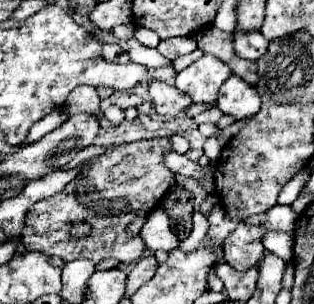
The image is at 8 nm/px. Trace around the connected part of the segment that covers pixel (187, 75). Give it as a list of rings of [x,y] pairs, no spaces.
[[[203,55],[187,69],[177,73],[175,87],[191,95],[195,103],[215,103],[219,87],[231,75],[229,67],[213,55]]]

